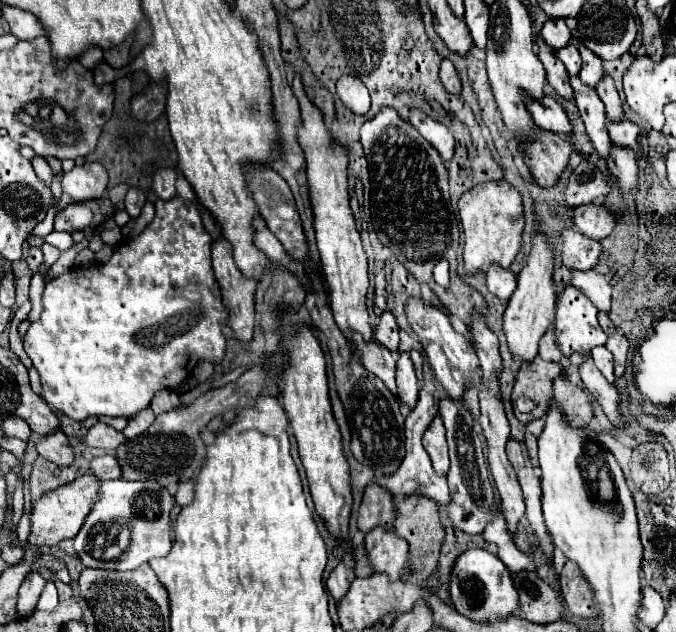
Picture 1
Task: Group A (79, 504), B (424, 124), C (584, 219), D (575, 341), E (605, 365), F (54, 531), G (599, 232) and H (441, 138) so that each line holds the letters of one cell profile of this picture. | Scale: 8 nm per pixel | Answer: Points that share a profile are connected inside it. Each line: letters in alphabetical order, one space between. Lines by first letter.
A F
B H
C G
D
E

